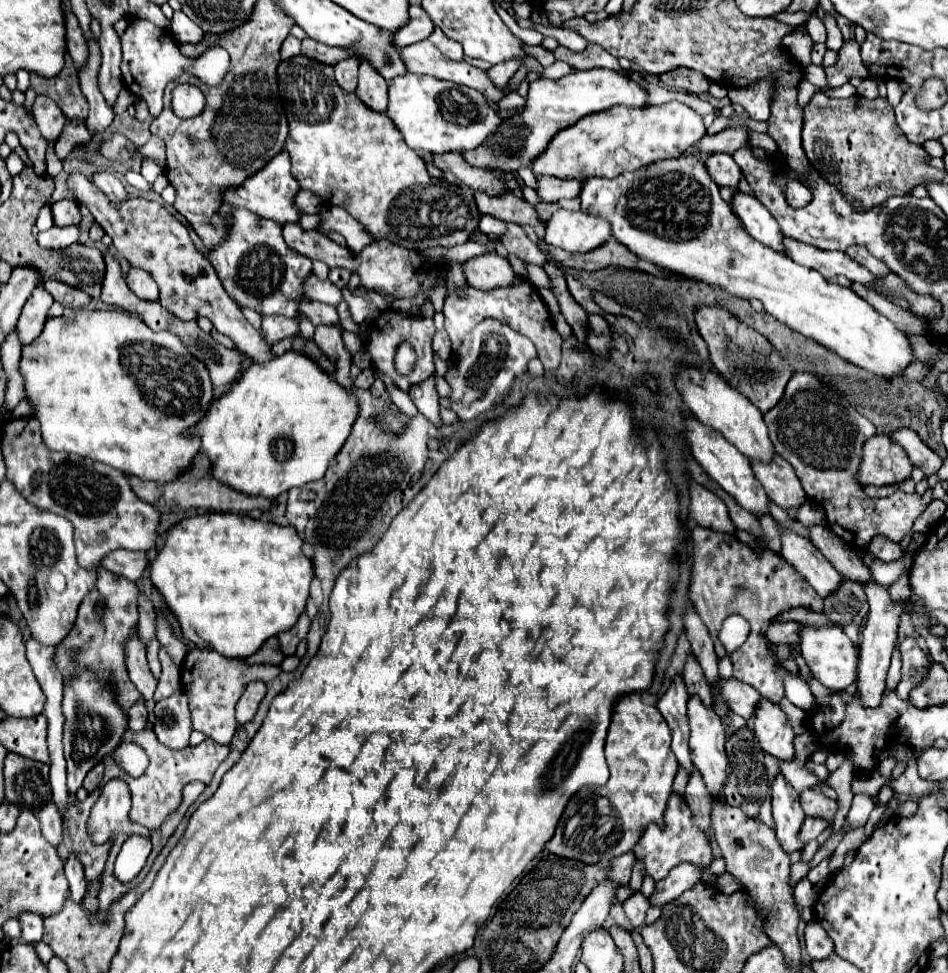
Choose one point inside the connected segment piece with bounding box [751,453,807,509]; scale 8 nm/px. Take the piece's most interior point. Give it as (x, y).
(779, 480)

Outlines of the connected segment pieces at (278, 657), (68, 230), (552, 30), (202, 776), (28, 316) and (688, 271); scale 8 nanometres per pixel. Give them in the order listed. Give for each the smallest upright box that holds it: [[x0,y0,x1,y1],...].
[[247,637,285,665],[37,227,79,249],[535,25,587,53],[103,729,229,829],[17,285,53,343],[579,153,915,377]]

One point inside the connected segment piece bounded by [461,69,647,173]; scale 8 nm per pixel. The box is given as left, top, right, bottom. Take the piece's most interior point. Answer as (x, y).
(552, 104)

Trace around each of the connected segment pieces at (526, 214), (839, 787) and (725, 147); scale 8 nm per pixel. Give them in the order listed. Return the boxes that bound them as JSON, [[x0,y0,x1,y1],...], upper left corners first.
[[475,191,545,239],[827,759,853,831],[693,127,749,155]]

